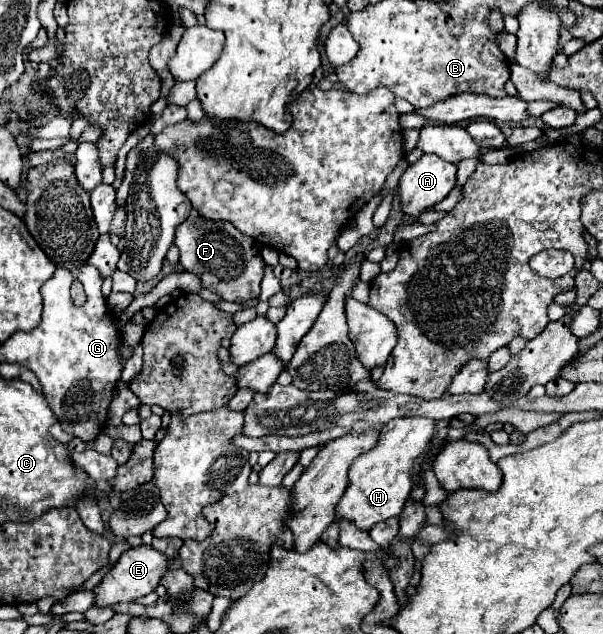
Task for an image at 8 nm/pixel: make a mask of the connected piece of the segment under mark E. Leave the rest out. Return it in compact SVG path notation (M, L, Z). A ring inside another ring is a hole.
M140 545L140 547L128 549L118 559L118 563L112 567L112 571L108 575L104 575L102 583L94 589L96 605L106 607L106 605L120 603L120 599L136 601L136 599L152 593L158 587L158 583L160 583L166 569L168 569L168 557L164 553L160 553L158 549L154 549L152 545Z

